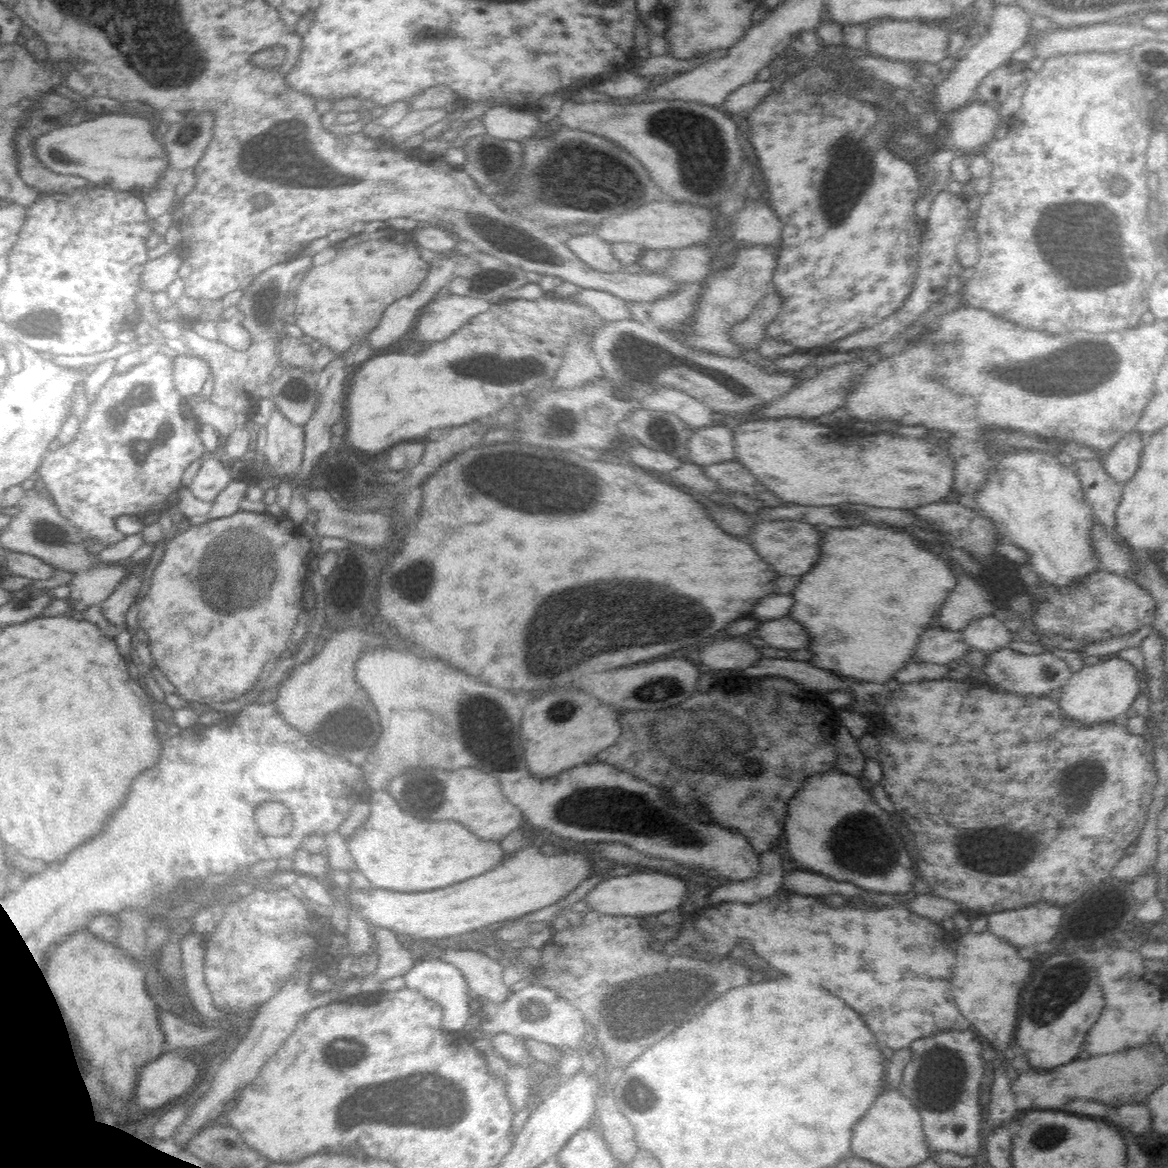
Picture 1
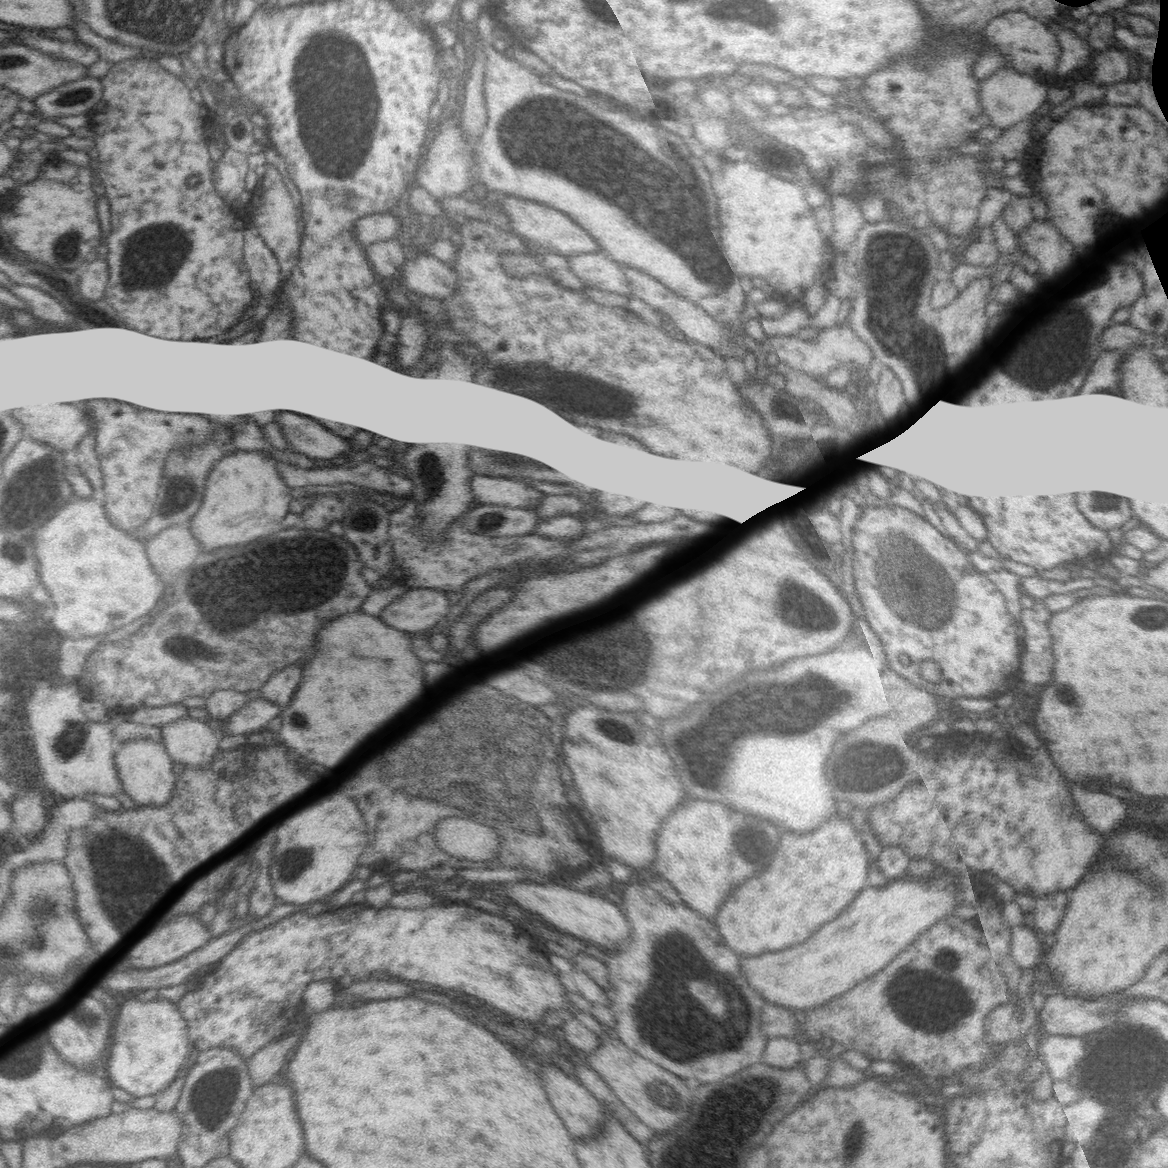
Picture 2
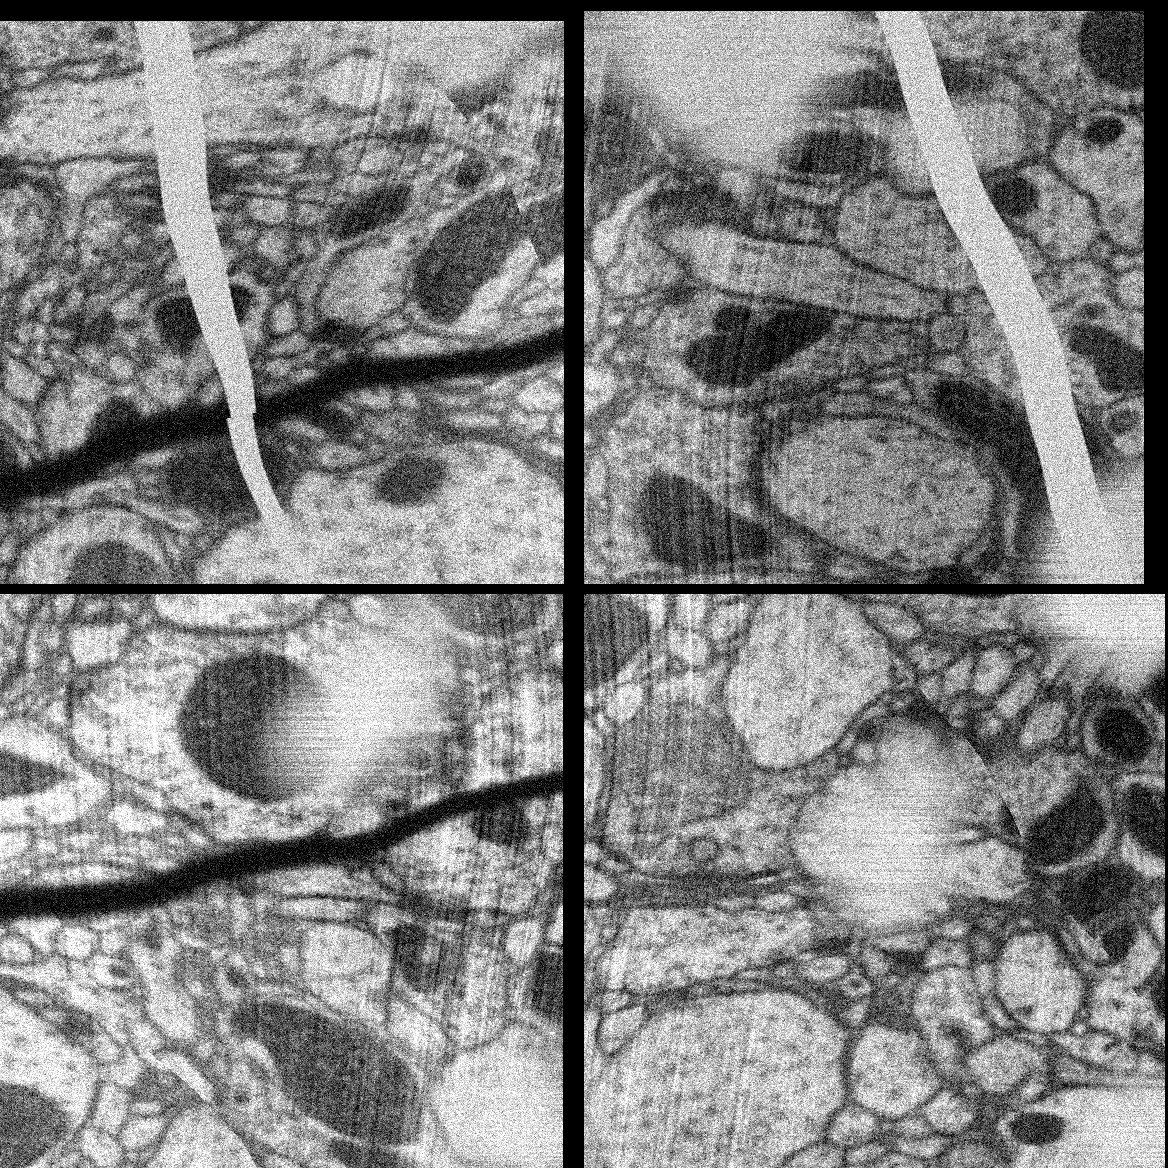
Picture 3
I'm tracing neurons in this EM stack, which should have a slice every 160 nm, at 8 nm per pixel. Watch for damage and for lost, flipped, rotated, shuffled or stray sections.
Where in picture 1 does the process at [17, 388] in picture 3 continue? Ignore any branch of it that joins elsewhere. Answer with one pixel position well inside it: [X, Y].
[190, 375]

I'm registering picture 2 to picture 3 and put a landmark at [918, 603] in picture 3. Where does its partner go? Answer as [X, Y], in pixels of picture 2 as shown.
[295, 662]

